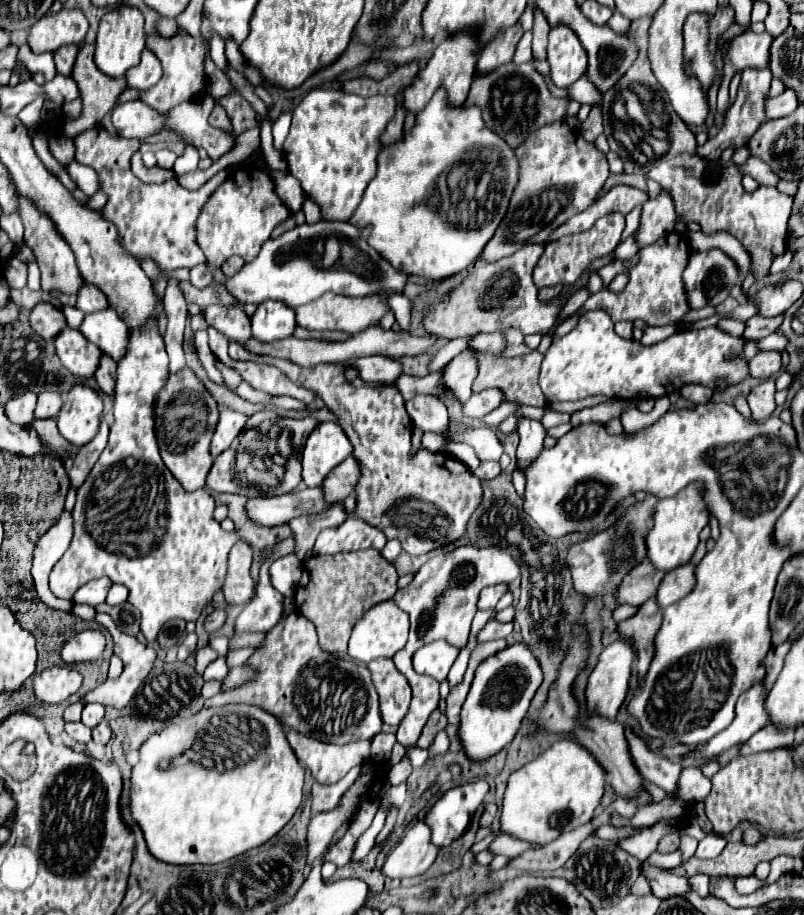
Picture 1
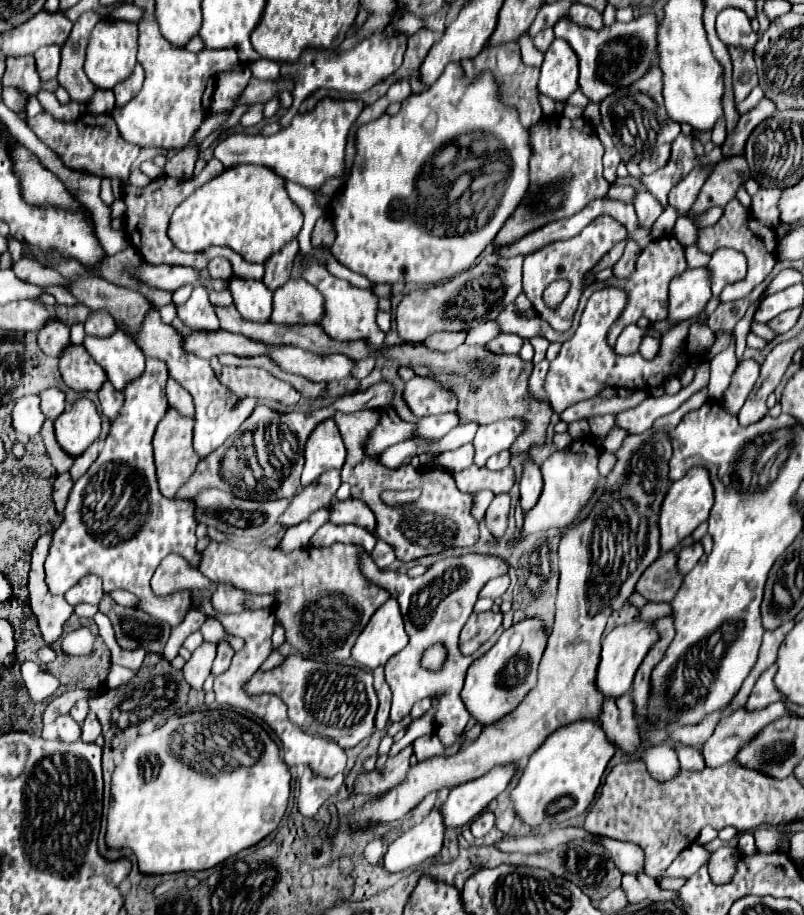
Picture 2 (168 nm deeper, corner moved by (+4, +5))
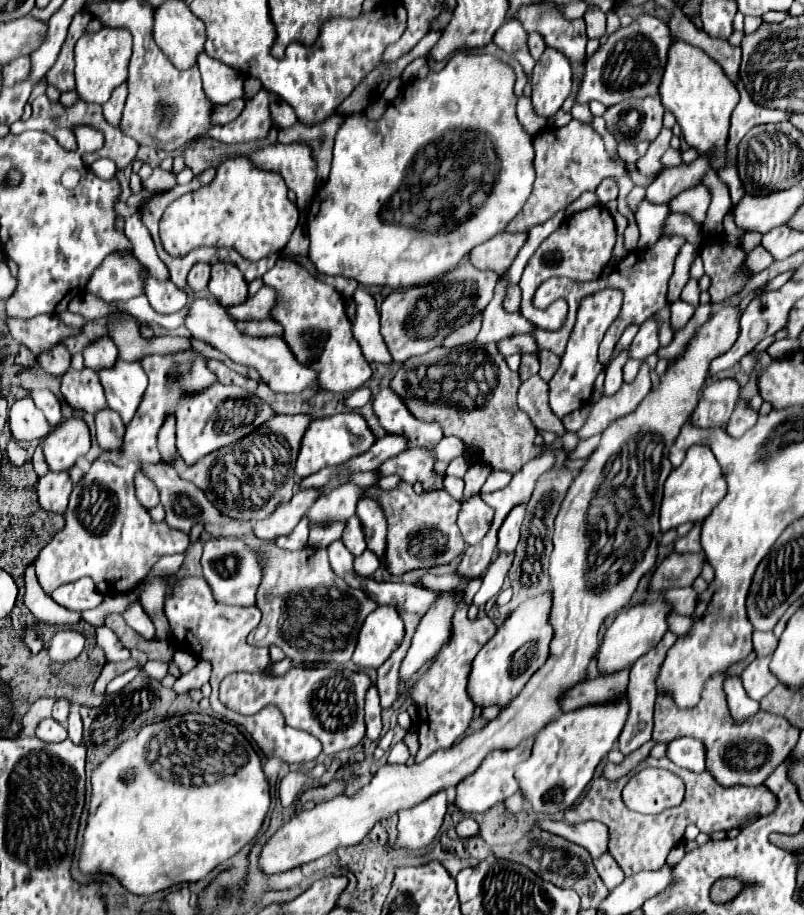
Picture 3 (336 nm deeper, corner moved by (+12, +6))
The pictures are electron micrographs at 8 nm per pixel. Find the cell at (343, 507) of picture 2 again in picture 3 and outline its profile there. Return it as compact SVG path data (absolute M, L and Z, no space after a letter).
M362 499L362 501L358 501L356 515L364 527L368 549L378 551L382 555L384 553L386 523L384 523L384 513L380 511L380 505L374 499Z

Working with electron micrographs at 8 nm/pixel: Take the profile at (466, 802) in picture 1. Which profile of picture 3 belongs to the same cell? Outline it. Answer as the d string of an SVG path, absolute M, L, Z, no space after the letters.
M526 739L526 743L520 743L520 747L516 747L512 751L494 751L492 755L488 755L488 759L476 769L474 775L470 775L462 783L458 783L456 797L454 797L452 805L456 805L464 813L484 813L492 805L502 803L506 797L516 793L518 783L516 783L516 777L514 777L514 769L520 761L524 761L528 757L528 751L532 749L532 743L534 743L534 739Z

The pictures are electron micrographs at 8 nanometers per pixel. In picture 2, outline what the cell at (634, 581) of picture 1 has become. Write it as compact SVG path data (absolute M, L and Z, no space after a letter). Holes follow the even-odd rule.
M666 552L648 568L648 572L642 574L642 578L636 584L636 592L640 592L650 602L672 602L672 590L676 596L682 580L684 574L676 568L676 554ZM672 570L674 570L674 586L672 586Z

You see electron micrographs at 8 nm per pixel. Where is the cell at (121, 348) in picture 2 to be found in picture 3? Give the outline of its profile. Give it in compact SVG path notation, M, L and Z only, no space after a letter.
M116 359L112 367L104 367L96 371L100 383L106 391L108 405L120 413L124 423L128 423L142 399L142 393L148 385L148 377L138 361L128 363Z

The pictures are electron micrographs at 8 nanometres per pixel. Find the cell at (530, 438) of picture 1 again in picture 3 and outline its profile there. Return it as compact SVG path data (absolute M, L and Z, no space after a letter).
M526 503L512 507L506 521L502 523L502 527L498 531L498 549L500 551L512 551L516 547L516 543L520 539L520 527L526 517L526 507L528 507Z

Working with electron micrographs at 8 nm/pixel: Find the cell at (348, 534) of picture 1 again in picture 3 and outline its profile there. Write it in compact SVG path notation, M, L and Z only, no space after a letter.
M350 517L344 525L344 531L342 531L342 543L354 553L354 555L360 555L364 549L366 549L366 543L364 543L364 533L362 533L362 525L360 525L360 519L358 517Z

